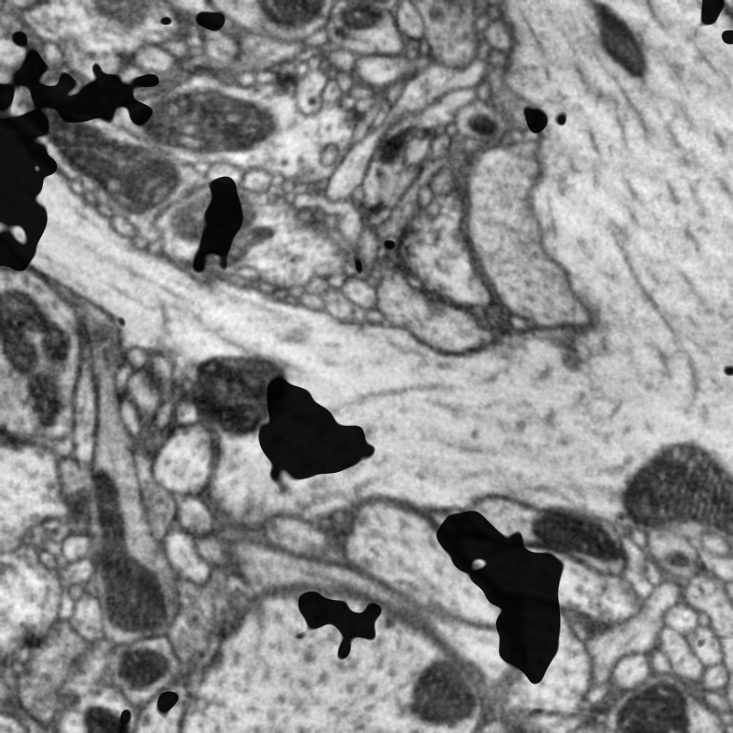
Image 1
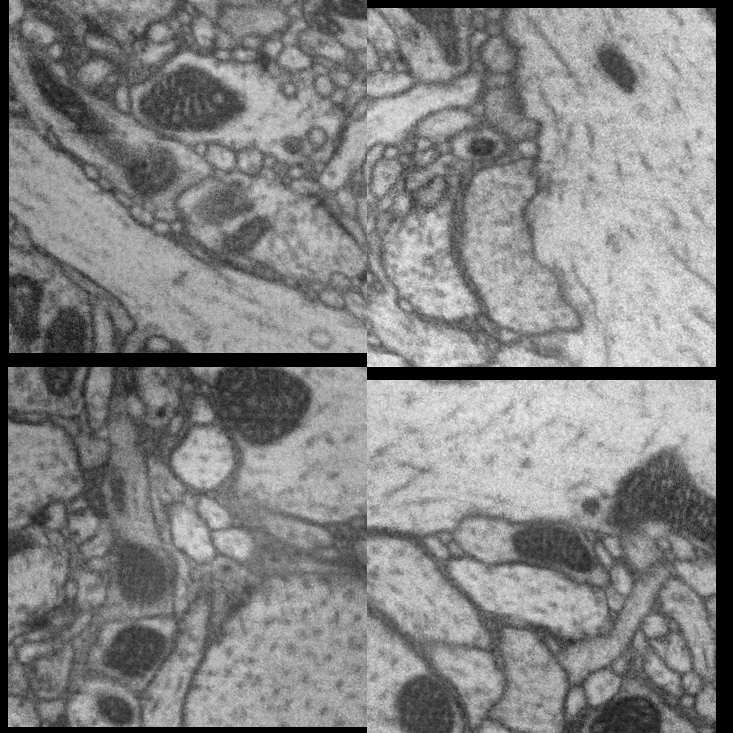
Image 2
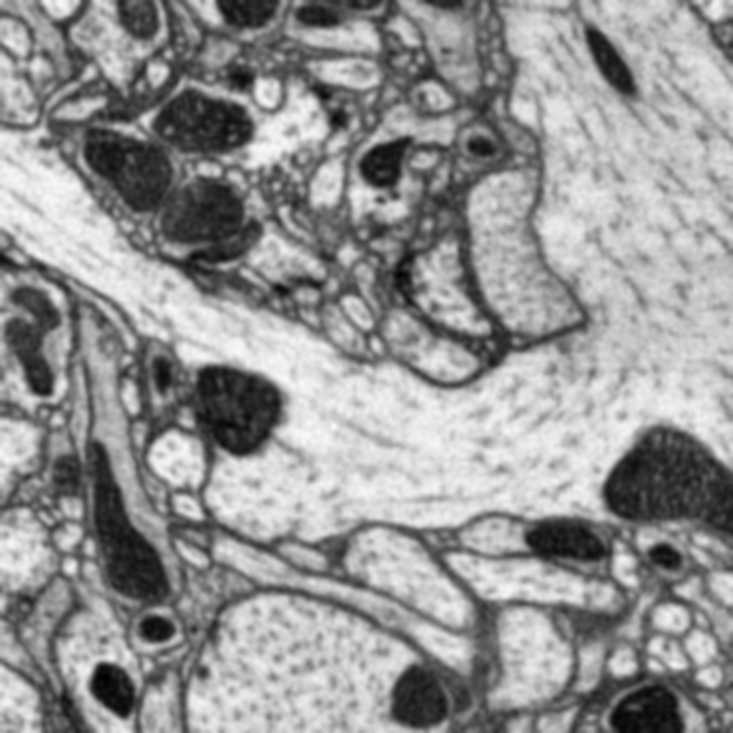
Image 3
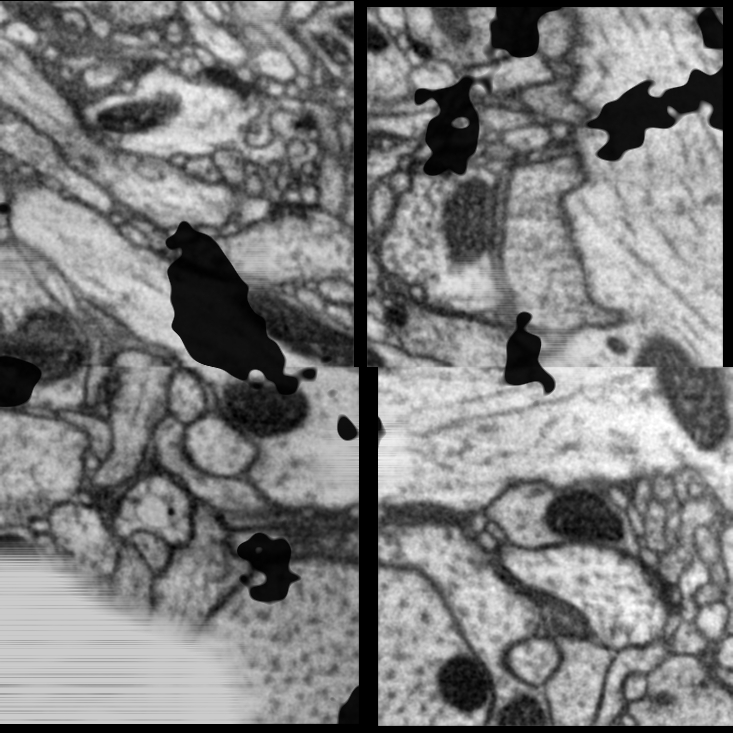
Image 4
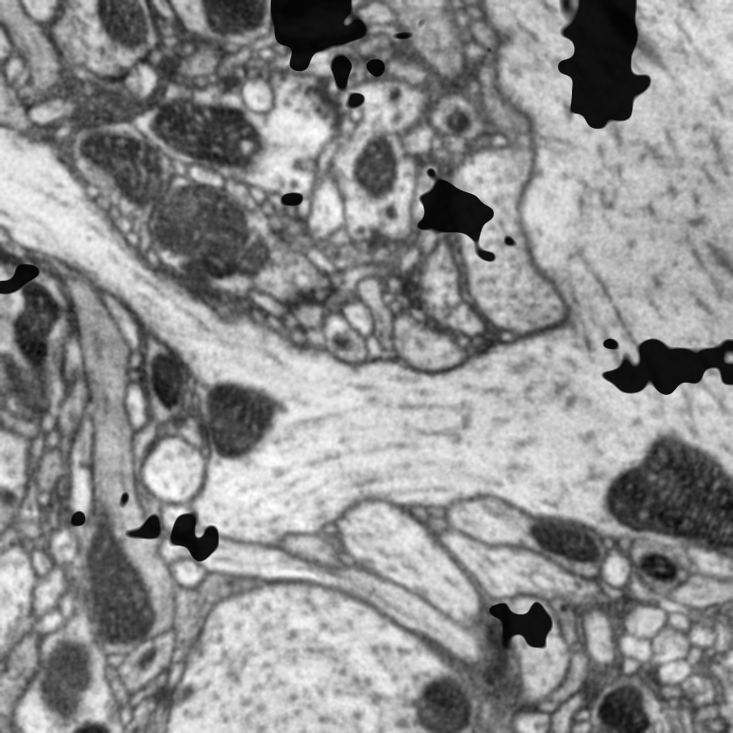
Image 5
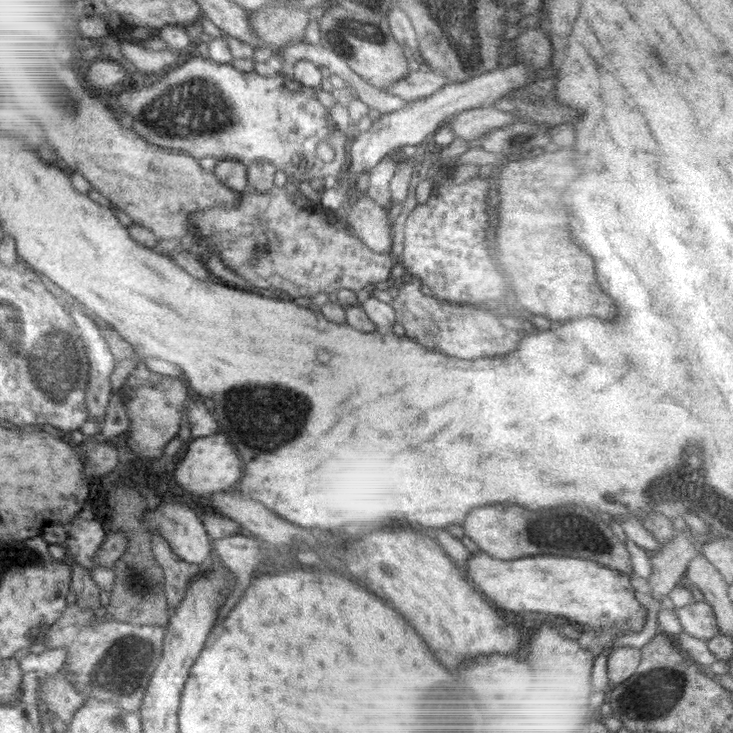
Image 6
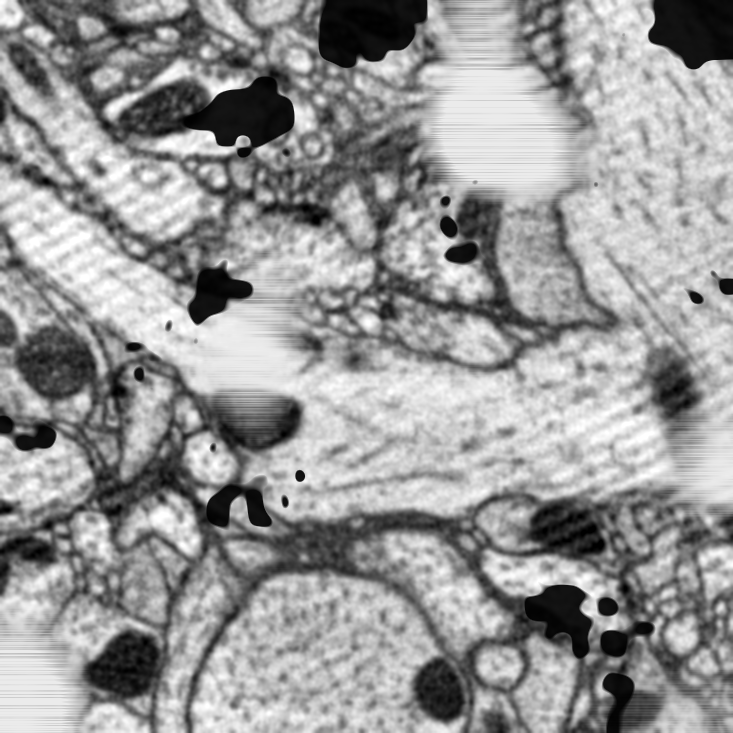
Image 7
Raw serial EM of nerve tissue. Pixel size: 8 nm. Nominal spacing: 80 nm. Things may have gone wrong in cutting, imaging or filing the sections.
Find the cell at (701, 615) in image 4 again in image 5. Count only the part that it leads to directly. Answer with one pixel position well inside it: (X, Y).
(669, 645)

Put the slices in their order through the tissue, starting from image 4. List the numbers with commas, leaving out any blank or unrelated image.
4, 7, 6, 2, 1, 3, 5

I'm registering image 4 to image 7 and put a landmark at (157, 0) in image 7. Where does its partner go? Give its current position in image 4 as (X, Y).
(138, 5)

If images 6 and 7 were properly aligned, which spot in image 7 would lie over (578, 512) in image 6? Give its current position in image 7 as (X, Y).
(577, 512)

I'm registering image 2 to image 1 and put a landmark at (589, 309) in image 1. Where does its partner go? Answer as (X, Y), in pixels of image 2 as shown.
(571, 312)

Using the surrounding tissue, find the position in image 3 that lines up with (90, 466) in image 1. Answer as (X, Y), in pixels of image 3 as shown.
(87, 436)

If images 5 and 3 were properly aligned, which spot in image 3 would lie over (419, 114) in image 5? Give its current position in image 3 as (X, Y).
(433, 135)

